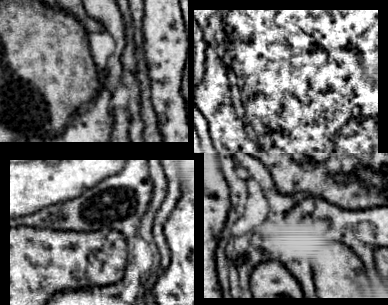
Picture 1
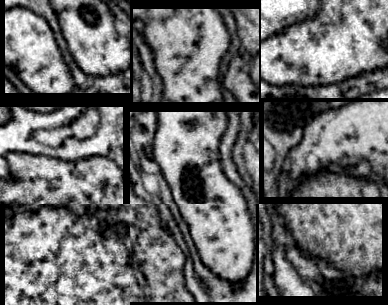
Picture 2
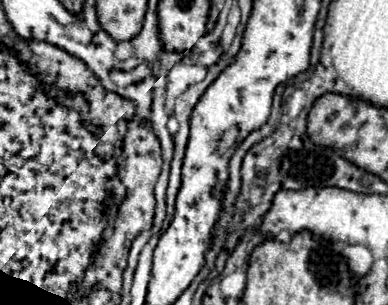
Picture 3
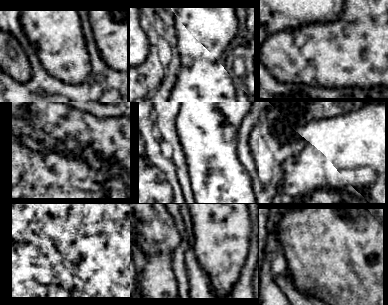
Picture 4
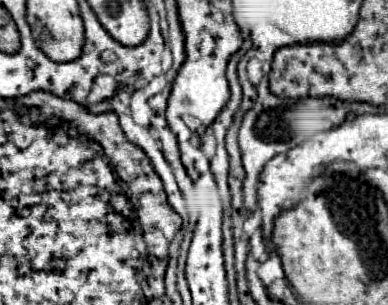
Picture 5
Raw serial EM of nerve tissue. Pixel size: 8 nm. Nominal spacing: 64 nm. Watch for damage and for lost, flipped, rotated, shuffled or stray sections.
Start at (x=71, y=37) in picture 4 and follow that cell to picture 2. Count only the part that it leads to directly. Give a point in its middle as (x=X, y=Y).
(x=20, y=37)

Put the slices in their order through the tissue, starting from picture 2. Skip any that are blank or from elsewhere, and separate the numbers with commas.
2, 4, 3, 1, 5

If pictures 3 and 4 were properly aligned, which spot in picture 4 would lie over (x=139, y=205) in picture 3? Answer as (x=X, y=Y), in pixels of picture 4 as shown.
(x=161, y=225)

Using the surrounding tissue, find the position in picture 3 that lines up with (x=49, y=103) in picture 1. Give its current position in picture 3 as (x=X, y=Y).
(x=303, y=260)

